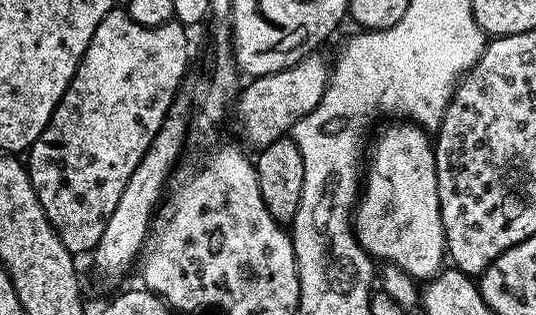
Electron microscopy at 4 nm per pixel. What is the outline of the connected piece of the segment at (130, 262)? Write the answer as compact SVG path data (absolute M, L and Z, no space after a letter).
M181 93L173 100L171 109L159 133L155 133L147 153L143 153L139 165L135 165L135 173L131 173L127 185L123 185L123 193L115 205L115 213L111 213L111 221L107 221L107 229L103 229L103 237L99 237L99 241L92 249L93 267L97 270L99 278L106 279L109 283L117 283L132 267L134 270L141 252L145 250L145 241L149 238L153 216L178 166L177 158L185 147L185 134L188 131L191 131L189 99L185 93Z

